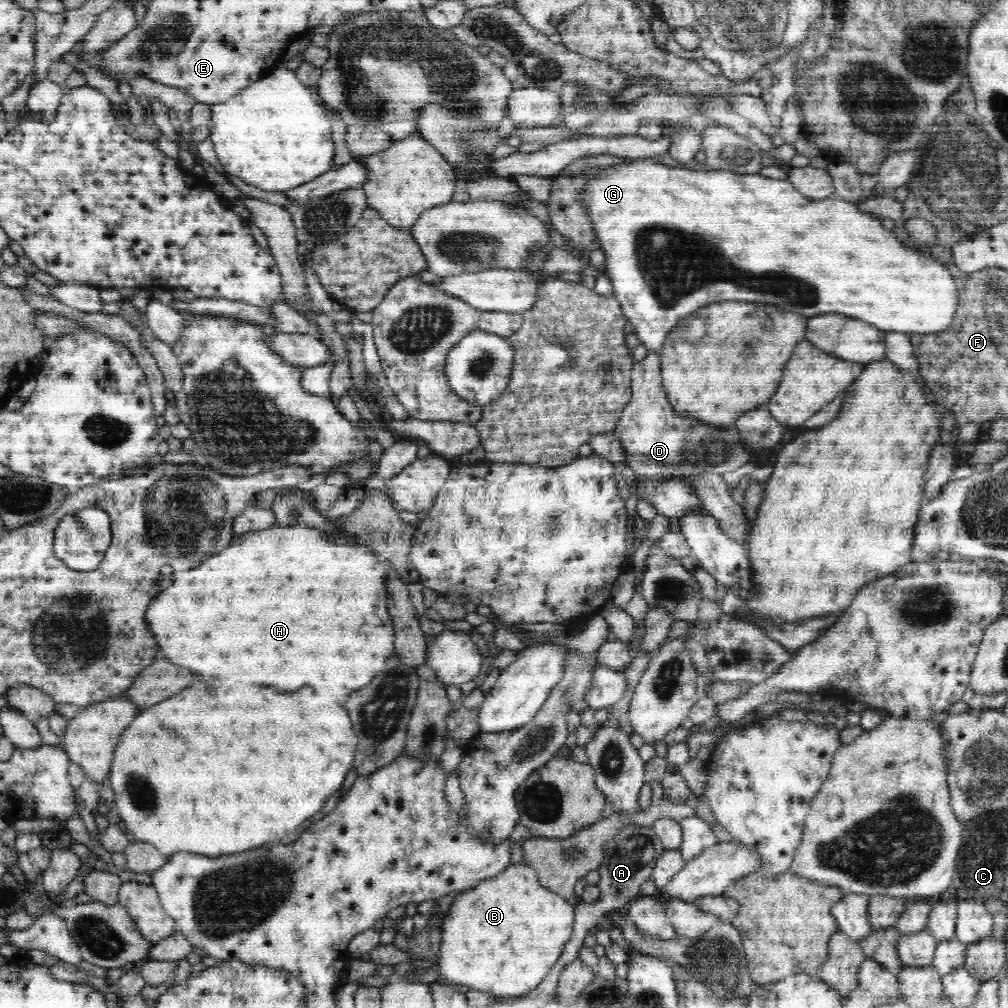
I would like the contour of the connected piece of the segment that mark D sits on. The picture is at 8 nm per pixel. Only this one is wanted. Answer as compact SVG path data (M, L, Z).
M648 352L645 359L633 364L630 378L631 399L612 431L629 457L623 469L636 476L636 482L708 473L722 476L750 462L752 450L742 441L736 426L719 428L675 413L663 391L660 352Z

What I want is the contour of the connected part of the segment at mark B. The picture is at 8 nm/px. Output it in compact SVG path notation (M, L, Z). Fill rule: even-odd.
M524 862L510 865L506 870L502 870L500 874L496 874L496 876L486 878L486 880L480 882L476 888L472 888L472 890L465 891L455 896L449 910L441 918L440 960L438 960L438 964L433 967L434 970L428 972L428 974L432 974L432 976L426 976L426 978L446 978L446 983L452 985L466 985L470 989L488 992L490 995L498 997L520 998L529 993L532 989L536 989L547 978L549 970L546 970L546 968L552 966L552 964L556 964L554 960L560 956L564 944L566 944L572 936L574 914L575 907L556 892L552 892L544 885L541 885L536 871L530 867L530 865Z

